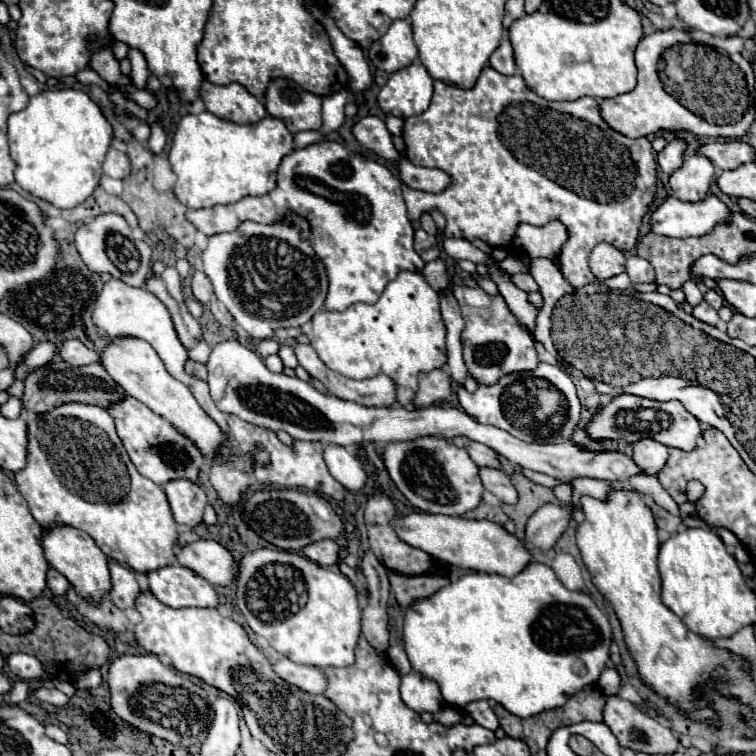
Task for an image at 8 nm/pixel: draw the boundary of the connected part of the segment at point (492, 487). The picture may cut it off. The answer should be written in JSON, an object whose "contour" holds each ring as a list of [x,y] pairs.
{"contour":[[[480,467],[480,479],[482,479],[486,491],[496,495],[502,503],[516,503],[518,501],[516,489],[514,489],[510,477],[502,469]]]}

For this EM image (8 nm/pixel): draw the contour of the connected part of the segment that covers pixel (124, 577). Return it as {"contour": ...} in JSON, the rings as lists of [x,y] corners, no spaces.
{"contour":[[[112,559],[108,563],[110,563],[110,575],[112,575],[112,591],[108,593],[108,597],[120,609],[134,607],[136,597],[142,593],[140,585],[134,577],[134,571]]]}

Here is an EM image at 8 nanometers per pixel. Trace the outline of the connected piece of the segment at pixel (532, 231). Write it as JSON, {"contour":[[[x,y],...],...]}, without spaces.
{"contour":[[[552,221],[544,227],[534,227],[530,223],[520,223],[512,245],[520,251],[524,251],[526,255],[534,257],[550,257],[554,259],[560,253],[560,245],[566,241],[568,233],[566,227],[558,221]]]}

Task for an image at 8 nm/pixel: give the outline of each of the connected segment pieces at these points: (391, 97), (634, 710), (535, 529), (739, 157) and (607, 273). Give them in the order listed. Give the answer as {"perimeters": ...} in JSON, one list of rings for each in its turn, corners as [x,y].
{"perimeters":[[[[420,61],[398,69],[390,75],[386,85],[378,93],[378,103],[384,113],[392,113],[406,119],[416,113],[424,113],[432,99],[434,79]]],[[[608,697],[606,709],[604,709],[604,723],[610,727],[612,733],[616,733],[622,747],[628,747],[632,751],[642,751],[648,755],[674,755],[680,747],[680,739],[662,723],[646,715],[640,707],[632,705],[630,701],[624,701],[620,697]]],[[[542,505],[526,523],[524,547],[538,547],[548,551],[566,531],[572,511],[566,505]]],[[[714,141],[700,145],[696,153],[708,157],[718,169],[734,169],[740,163],[754,161],[754,149],[744,141],[726,141],[726,143]]],[[[598,243],[590,255],[590,269],[598,279],[608,279],[624,271],[626,257],[610,243]]]]}

